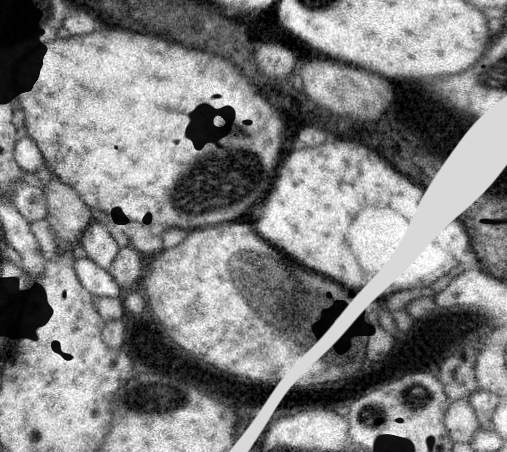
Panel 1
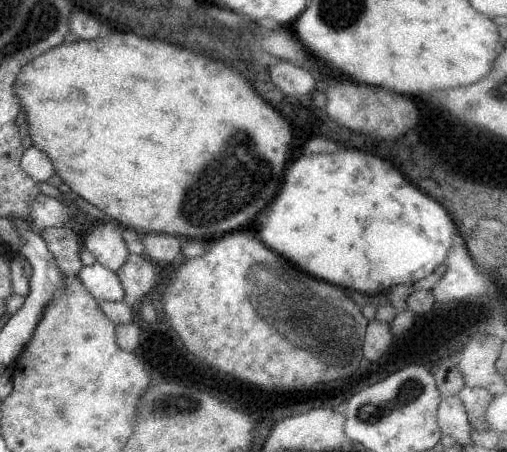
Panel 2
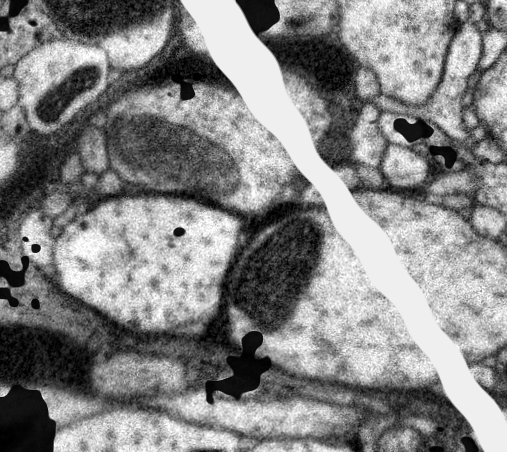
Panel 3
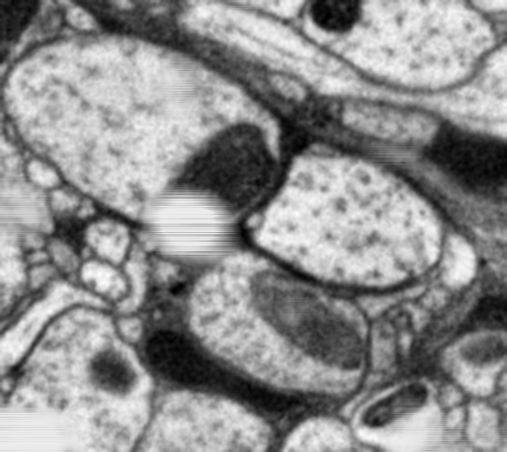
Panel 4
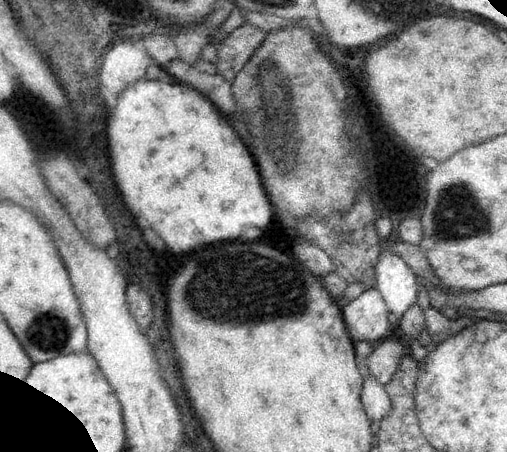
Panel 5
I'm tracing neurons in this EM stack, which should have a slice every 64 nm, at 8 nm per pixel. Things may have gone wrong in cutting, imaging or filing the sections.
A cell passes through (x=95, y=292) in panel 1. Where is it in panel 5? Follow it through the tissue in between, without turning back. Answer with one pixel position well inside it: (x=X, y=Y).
(x=396, y=280)

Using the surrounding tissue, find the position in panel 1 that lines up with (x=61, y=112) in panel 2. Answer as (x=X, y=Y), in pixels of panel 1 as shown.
(x=54, y=106)

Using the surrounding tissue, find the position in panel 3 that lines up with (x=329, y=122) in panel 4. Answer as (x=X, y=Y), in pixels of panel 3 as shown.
(x=186, y=358)

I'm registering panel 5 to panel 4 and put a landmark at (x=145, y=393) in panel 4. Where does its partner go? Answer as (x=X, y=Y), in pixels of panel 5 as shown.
(x=446, y=175)

